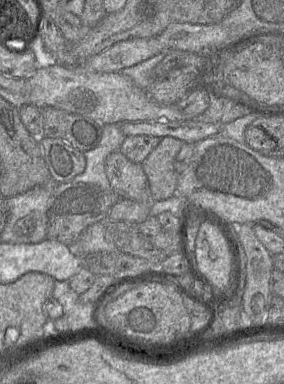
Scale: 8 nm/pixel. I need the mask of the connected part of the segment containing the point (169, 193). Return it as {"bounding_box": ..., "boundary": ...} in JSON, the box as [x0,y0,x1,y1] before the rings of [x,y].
{"bounding_box":[142,137,184,201],"boundary":[[[163,137],[142,162],[153,201],[162,201],[177,194],[179,175],[174,170],[174,161],[184,143],[174,137]]]}

